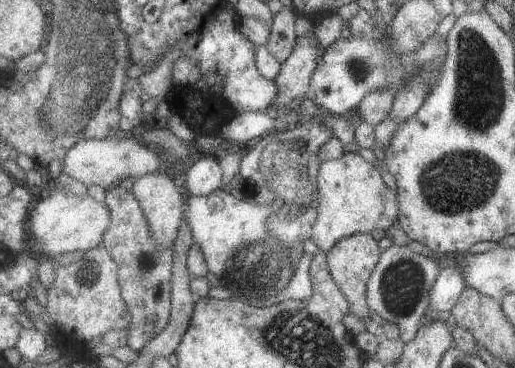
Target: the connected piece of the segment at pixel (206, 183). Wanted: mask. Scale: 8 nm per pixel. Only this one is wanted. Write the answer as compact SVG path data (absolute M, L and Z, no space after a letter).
M206 156L194 162L185 172L186 190L189 195L207 196L223 186L223 168L219 157Z

